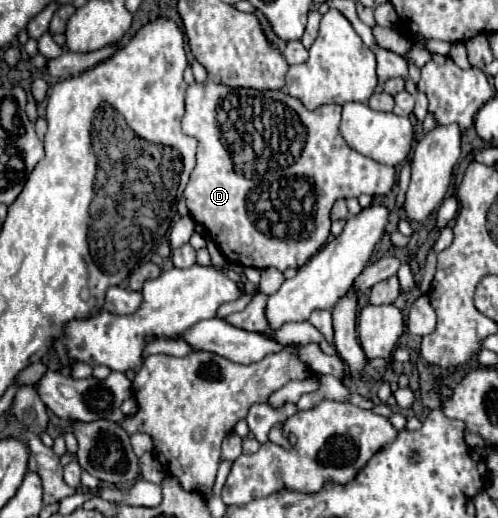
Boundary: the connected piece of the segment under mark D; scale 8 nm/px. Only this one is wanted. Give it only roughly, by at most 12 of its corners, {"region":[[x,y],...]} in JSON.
{"region":[[187,87],[189,213],[229,263],[303,267],[389,195],[341,105]]}

